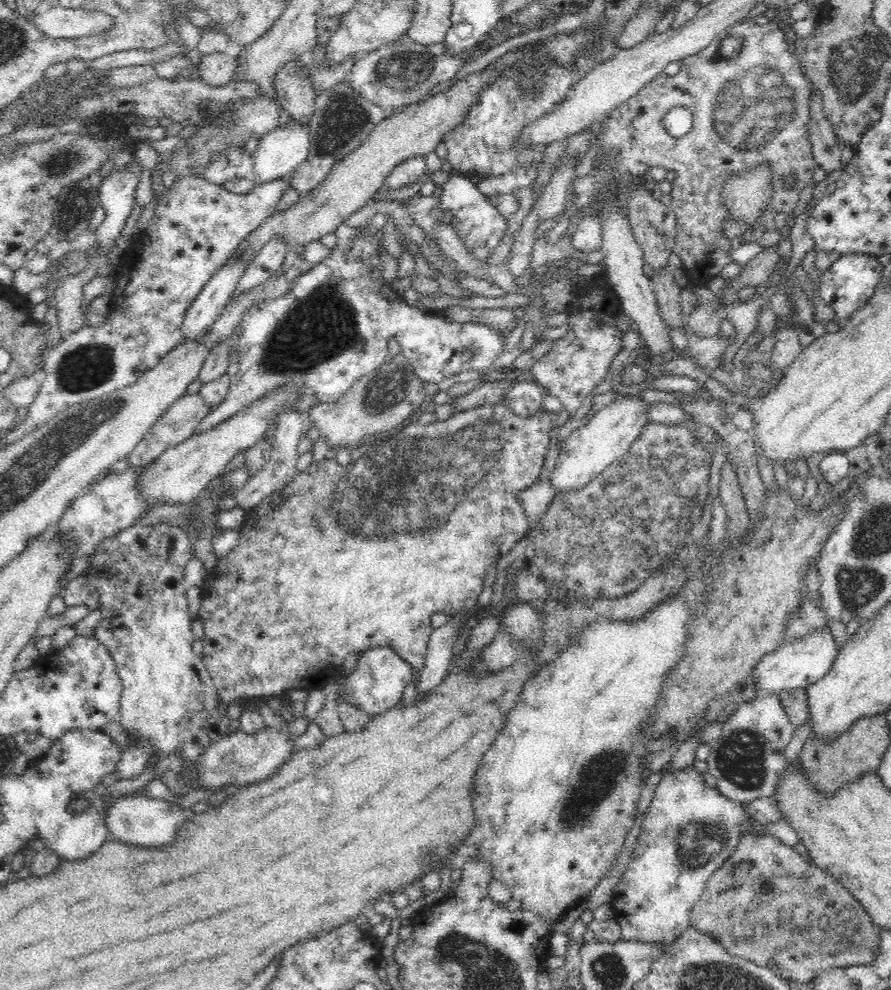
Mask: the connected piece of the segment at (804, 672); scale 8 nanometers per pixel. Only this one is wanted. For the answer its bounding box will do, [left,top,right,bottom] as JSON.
[752,627,840,694]

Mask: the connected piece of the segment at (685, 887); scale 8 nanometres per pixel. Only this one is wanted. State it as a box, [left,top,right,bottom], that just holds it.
[609,765,800,947]

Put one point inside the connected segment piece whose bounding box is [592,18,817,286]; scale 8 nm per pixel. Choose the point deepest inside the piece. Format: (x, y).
(754, 108)

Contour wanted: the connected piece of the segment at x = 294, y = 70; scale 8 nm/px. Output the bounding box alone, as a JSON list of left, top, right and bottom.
[273,60,317,125]

